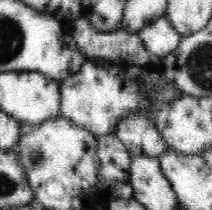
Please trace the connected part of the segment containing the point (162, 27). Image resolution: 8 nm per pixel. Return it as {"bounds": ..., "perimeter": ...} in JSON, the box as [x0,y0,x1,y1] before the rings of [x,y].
{"bounds":[138,17,181,62],"perimeter":[[[157,17],[138,33],[142,48],[153,56],[157,56],[158,62],[173,52],[181,42],[181,35],[177,34],[173,25],[166,17]]]}

